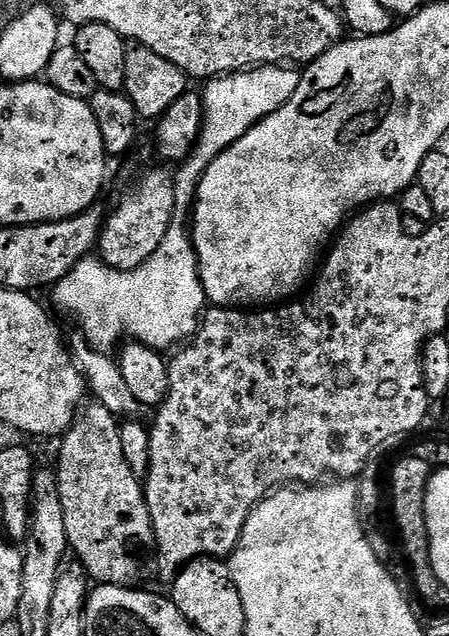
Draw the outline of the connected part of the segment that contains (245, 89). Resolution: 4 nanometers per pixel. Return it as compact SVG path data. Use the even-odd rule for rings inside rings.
M264 64L258 68L248 68L245 72L231 72L227 76L217 76L214 80L206 81L204 88L207 89L201 92L203 129L195 149L178 165L179 173L174 173L173 218L169 222L169 230L165 230L161 246L153 250L153 258L137 266L137 270L124 272L110 268L98 258L88 258L77 262L77 266L73 266L73 270L69 270L69 274L65 274L65 278L61 278L61 282L50 289L49 296L56 308L54 311L64 312L75 319L79 327L76 329L87 340L90 348L111 354L128 340L144 344L147 348L168 350L190 341L198 332L199 321L209 301L199 277L199 263L189 231L195 191L199 188L205 170L209 170L209 166L220 154L229 150L237 138L253 130L257 122L281 110L281 106L293 98L299 77L300 73L294 67Z

